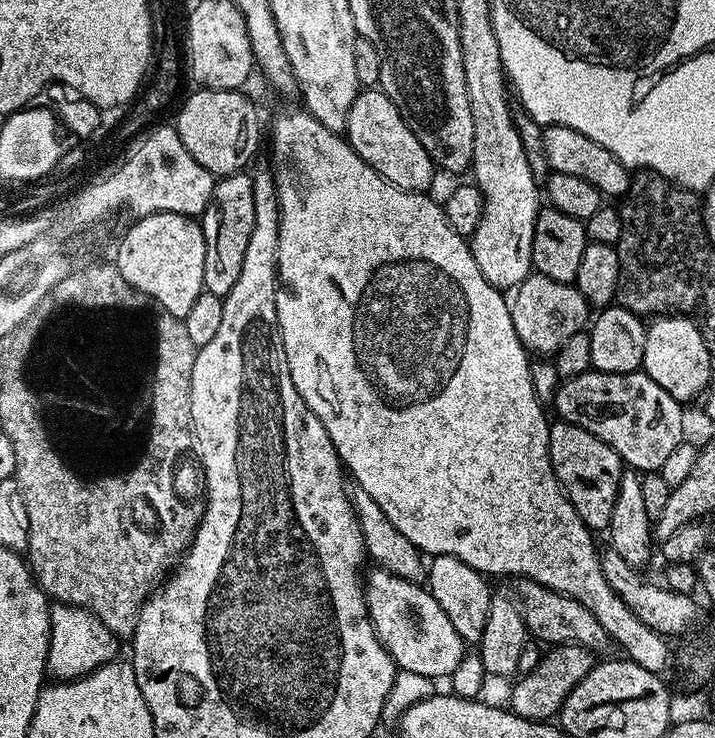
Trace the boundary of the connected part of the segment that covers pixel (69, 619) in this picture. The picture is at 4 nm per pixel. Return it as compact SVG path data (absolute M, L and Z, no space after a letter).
M55 603L50 610L51 640L47 654L48 672L62 682L79 679L117 657L118 638L92 612Z

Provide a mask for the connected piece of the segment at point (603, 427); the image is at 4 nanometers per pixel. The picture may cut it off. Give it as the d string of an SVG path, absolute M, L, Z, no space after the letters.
M589 370L578 374L556 389L554 407L563 423L594 434L609 444L629 469L641 474L659 472L667 456L686 440L681 401L666 394L643 370L626 374Z

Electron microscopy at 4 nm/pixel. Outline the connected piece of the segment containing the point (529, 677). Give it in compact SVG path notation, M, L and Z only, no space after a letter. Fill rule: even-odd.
M560 643L549 647L541 655L538 666L523 673L519 677L520 681L513 686L511 711L527 720L551 721L566 702L570 690L574 690L574 686L578 686L578 682L590 674L593 663L594 652L578 643Z

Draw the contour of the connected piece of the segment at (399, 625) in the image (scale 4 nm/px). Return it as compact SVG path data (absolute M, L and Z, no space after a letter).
M373 567L371 571L364 580L368 617L372 619L376 637L384 643L397 669L431 678L451 677L466 654L466 641L454 630L450 618L446 618L446 610L442 610L427 587L417 581L398 578L385 568Z

